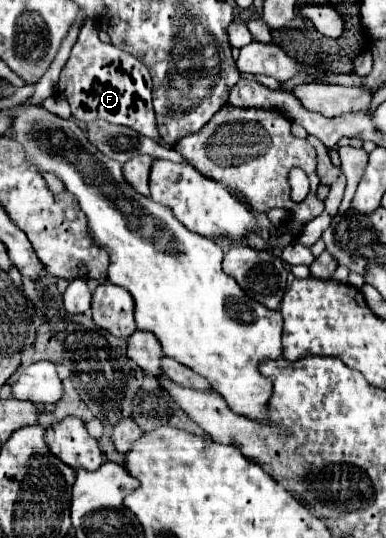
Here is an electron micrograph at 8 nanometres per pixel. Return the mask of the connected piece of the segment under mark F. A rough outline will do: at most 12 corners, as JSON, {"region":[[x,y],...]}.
{"region":[[81,28],[57,92],[83,122],[161,142],[141,60]]}

